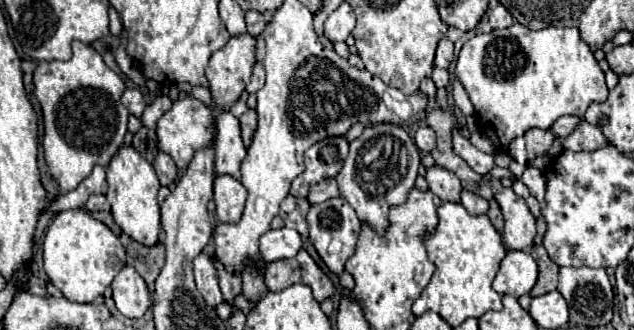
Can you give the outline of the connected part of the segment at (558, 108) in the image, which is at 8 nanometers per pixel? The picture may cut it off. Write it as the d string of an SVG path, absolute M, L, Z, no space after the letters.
M513 24L503 30L493 30L489 34L477 34L469 42L463 44L455 68L457 78L463 82L471 104L475 108L475 116L479 122L479 130L489 138L497 140L497 150L507 150L509 142L521 136L529 128L547 130L561 116L577 116L581 118L591 102L607 100L607 84L605 74L599 68L593 50L581 40L579 30L573 28L543 28L529 30L523 24Z

